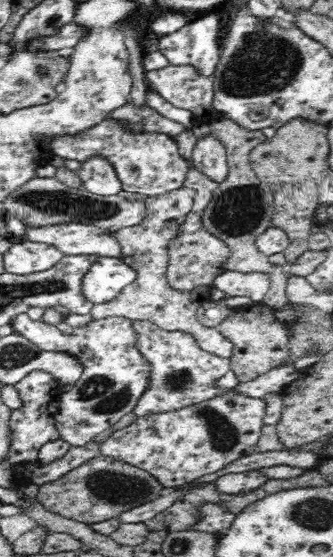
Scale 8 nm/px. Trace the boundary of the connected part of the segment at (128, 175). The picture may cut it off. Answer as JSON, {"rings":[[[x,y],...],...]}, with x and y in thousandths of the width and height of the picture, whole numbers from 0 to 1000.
{"rings":[[[306,215],[246,242],[171,244],[144,262],[162,276],[189,285],[258,293],[279,282],[312,282],[363,323],[363,338],[378,345],[429,348],[462,357],[477,350],[553,336],[571,305],[541,276],[520,246],[468,237],[393,237],[372,217]]]}

